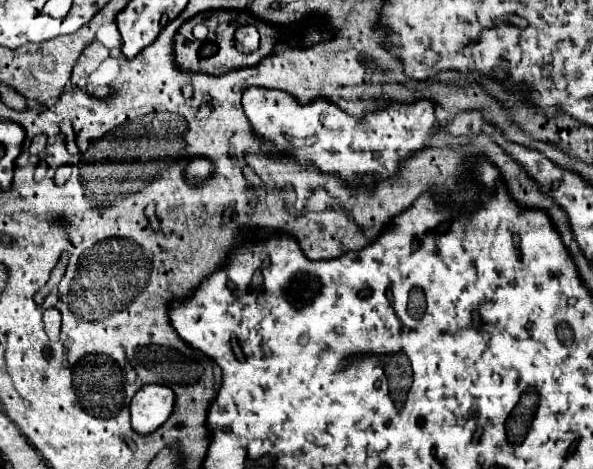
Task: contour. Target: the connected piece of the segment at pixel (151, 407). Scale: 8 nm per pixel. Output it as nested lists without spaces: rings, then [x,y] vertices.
[[[158,384],[142,386],[132,398],[132,428],[140,434],[150,434],[162,426],[174,408],[174,394],[170,388],[160,388]]]

